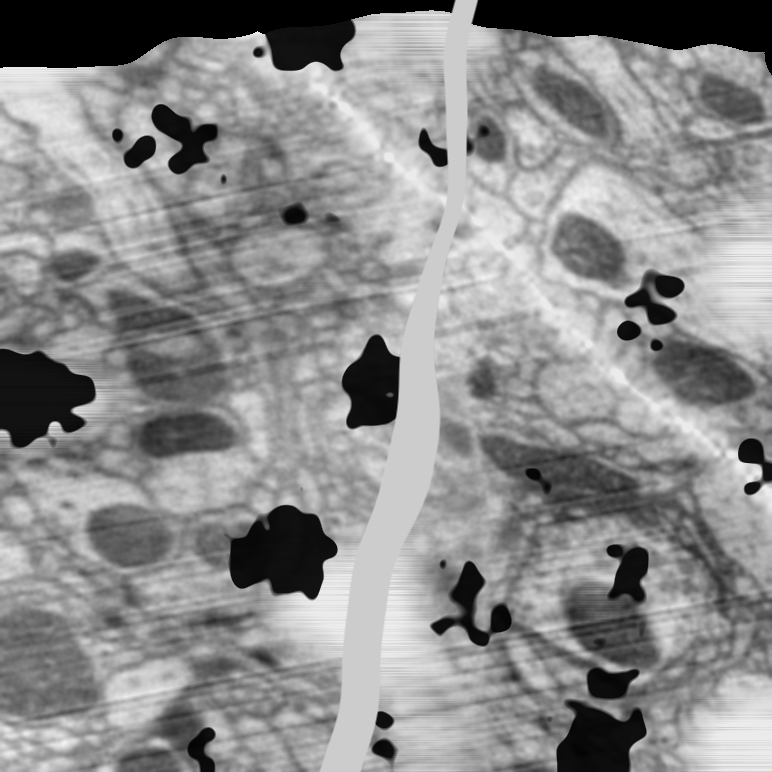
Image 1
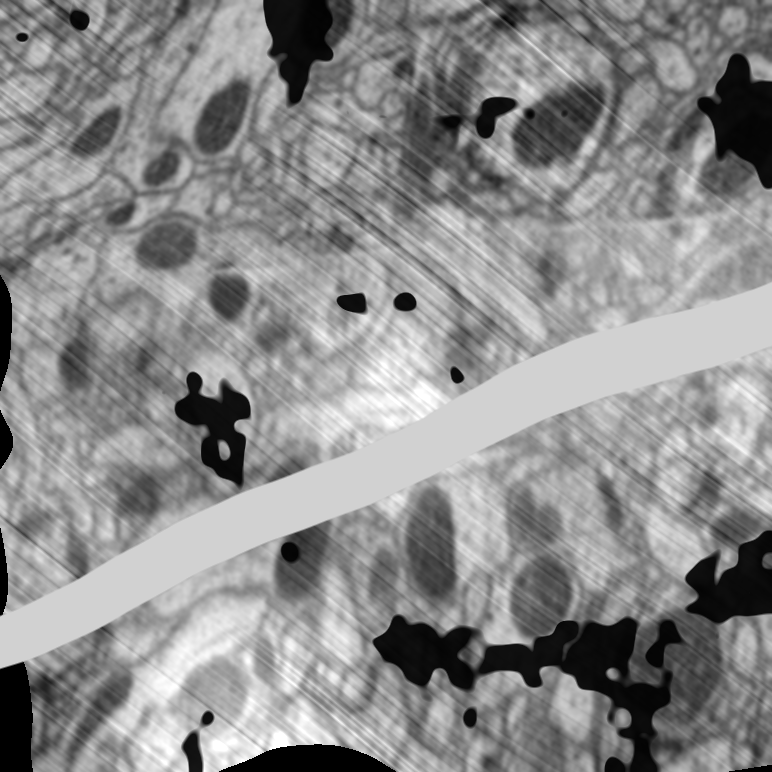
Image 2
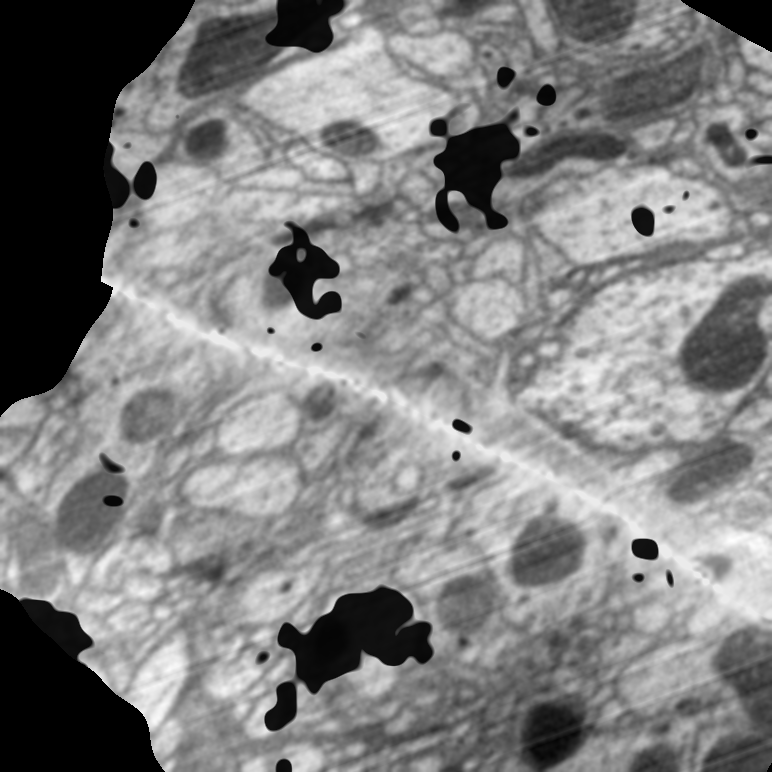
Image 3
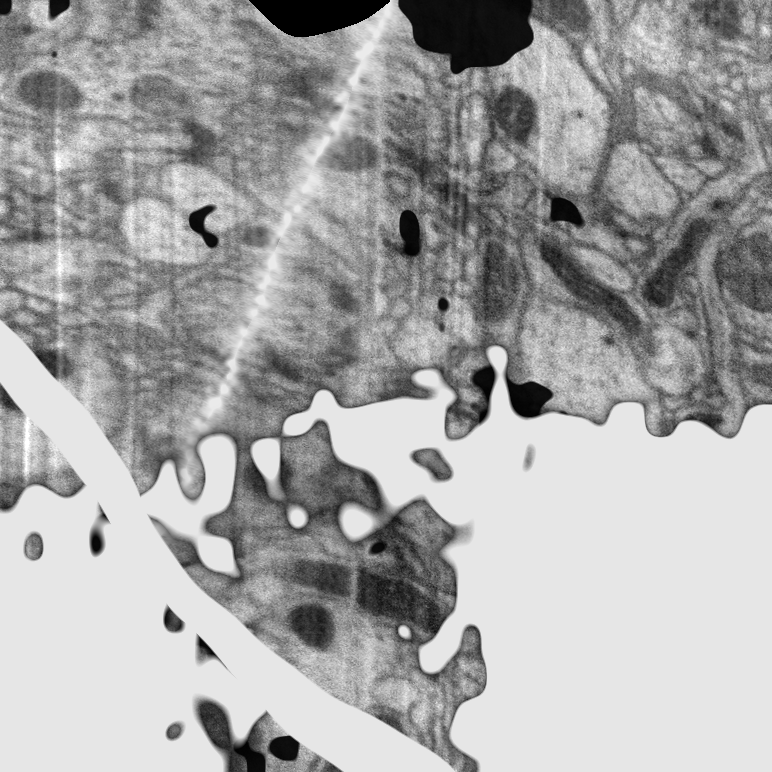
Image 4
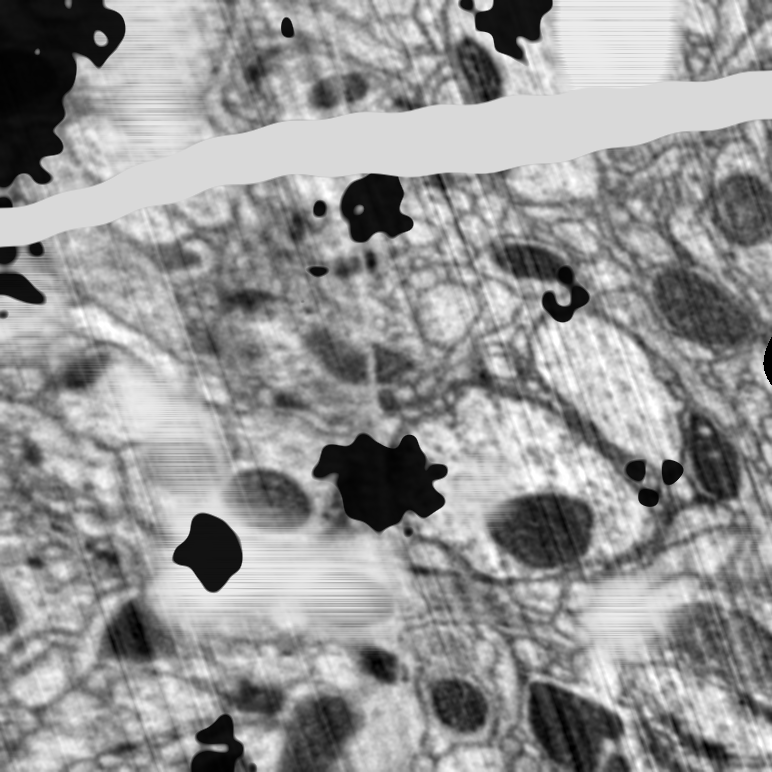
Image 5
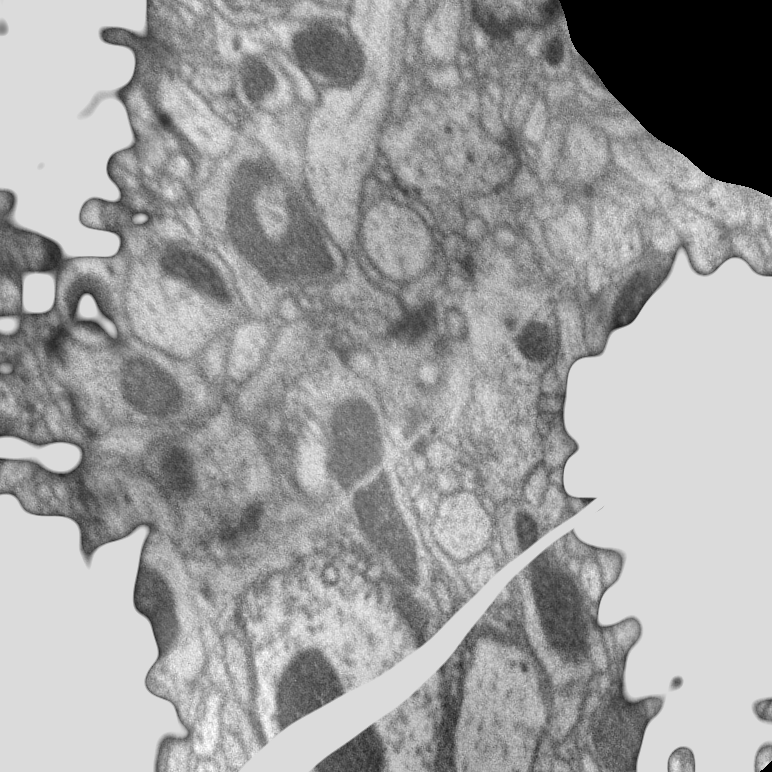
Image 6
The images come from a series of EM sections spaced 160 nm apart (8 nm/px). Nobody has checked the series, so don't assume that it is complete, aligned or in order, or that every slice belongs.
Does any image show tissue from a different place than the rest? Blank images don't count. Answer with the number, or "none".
none

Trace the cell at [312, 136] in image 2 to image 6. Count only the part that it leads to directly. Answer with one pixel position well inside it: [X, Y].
[463, 529]

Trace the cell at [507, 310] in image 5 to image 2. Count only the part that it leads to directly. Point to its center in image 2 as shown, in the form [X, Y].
[375, 76]

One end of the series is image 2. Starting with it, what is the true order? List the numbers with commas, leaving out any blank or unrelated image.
2, 1, 6, 5, 3, 4

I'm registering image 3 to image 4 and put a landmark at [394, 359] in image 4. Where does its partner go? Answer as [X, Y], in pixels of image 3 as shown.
[485, 357]

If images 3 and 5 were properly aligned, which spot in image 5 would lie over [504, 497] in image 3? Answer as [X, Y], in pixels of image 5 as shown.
[294, 436]

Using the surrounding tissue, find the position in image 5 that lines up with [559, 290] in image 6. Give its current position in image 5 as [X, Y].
[340, 32]

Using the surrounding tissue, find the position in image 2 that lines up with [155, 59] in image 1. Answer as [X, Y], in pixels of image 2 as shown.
[46, 555]

